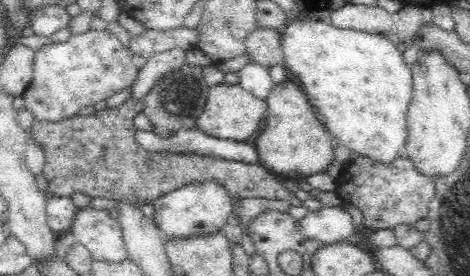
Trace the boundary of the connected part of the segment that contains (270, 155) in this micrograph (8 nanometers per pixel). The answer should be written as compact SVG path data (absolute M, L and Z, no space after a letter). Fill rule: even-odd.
M288 75L287 80L275 84L266 98L268 106L265 128L255 139L259 164L278 178L303 180L309 174L325 172L334 160L332 135L300 88L301 84Z

